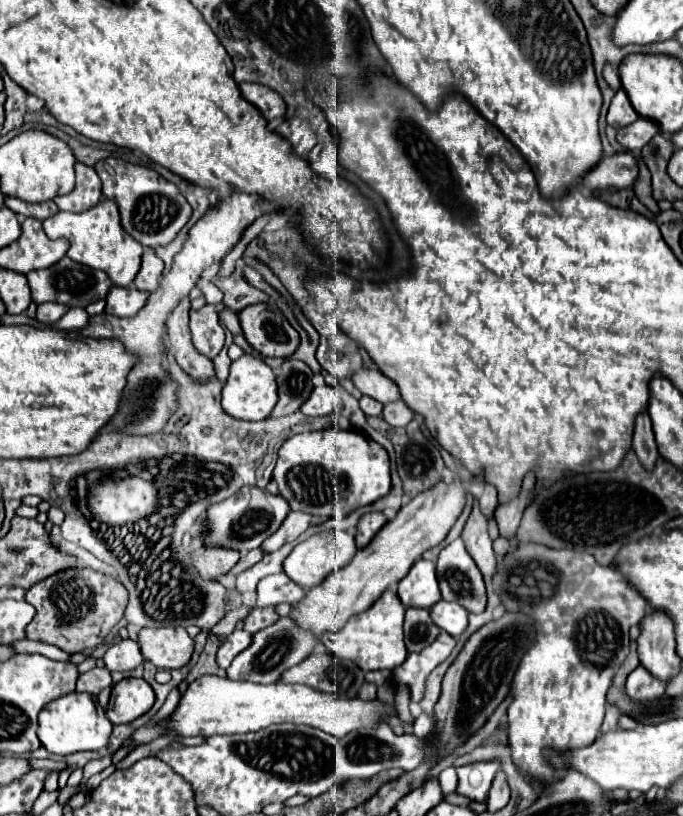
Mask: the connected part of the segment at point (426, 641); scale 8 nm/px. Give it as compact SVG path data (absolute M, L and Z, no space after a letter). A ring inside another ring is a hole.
M407 608L405 612L405 646L409 652L421 652L437 640L441 628L431 622L429 610Z

